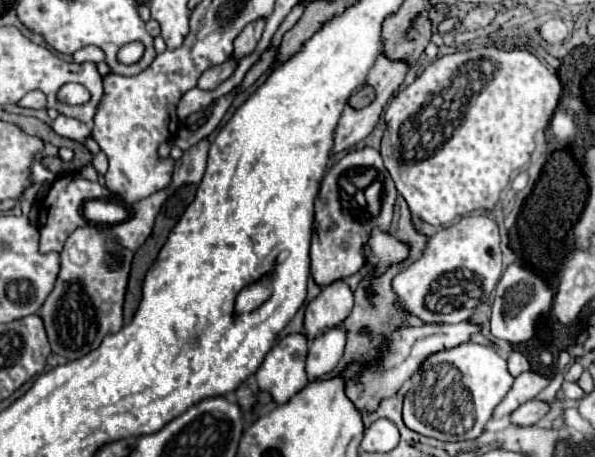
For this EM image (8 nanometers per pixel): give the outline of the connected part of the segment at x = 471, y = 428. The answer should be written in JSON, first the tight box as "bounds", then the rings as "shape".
{"bounds":[404,341,514,441],"shape":[[[472,341],[460,343],[452,349],[444,349],[438,353],[432,353],[420,367],[420,379],[414,381],[412,389],[406,393],[404,399],[404,423],[408,429],[434,437],[440,441],[466,441],[476,439],[486,423],[492,417],[494,407],[504,399],[504,395],[510,391],[514,377],[508,373],[506,361],[488,345],[478,345]]]}

